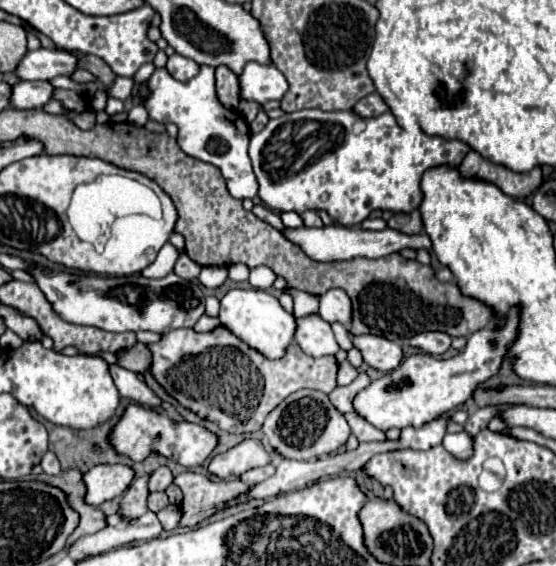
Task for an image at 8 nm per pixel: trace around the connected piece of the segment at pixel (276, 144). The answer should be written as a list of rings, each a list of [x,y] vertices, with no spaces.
[[[314,108],[314,110],[298,110],[298,112],[284,114],[280,118],[270,120],[264,130],[252,134],[252,138],[250,138],[250,160],[252,160],[254,174],[256,174],[258,184],[260,184],[258,196],[272,210],[276,210],[276,212],[290,212],[290,210],[294,210],[298,214],[302,214],[306,210],[326,210],[328,216],[334,222],[342,224],[342,226],[358,226],[364,218],[368,218],[368,214],[372,210],[380,210],[380,208],[382,210],[392,210],[392,212],[412,212],[412,210],[416,210],[420,206],[420,202],[422,202],[420,180],[422,180],[424,170],[426,168],[432,168],[432,166],[438,166],[438,164],[444,164],[444,162],[448,162],[452,166],[458,166],[464,160],[464,156],[466,156],[468,150],[470,150],[470,146],[466,142],[462,142],[462,140],[446,140],[446,138],[440,138],[440,136],[428,138],[426,134],[424,134],[424,140],[418,140],[418,136],[414,132],[406,132],[404,128],[398,126],[398,122],[396,122],[396,118],[394,118],[392,112],[386,112],[386,114],[376,116],[376,118],[360,118],[352,110],[346,110],[346,112],[322,112],[318,108]]]

